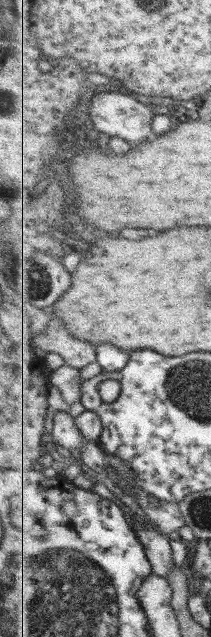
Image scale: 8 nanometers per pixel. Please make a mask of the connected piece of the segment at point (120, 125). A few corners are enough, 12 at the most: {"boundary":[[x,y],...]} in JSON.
{"boundary":[[119,91],[91,98],[103,134],[138,146],[154,136],[150,105]]}

